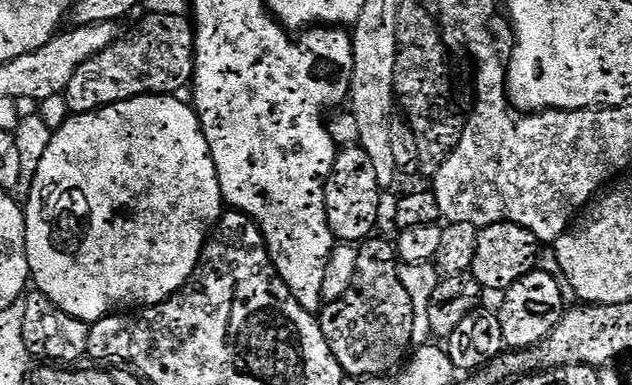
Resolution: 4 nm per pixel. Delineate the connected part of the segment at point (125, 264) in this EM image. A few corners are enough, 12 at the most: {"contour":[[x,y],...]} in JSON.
{"contour":[[197,111],[71,115],[24,200],[37,291],[159,304],[224,215]]}

